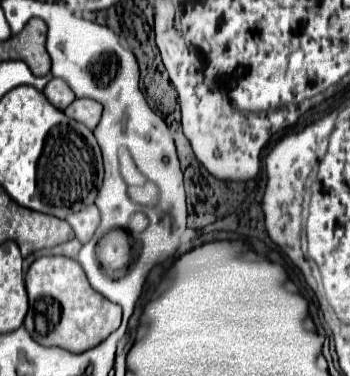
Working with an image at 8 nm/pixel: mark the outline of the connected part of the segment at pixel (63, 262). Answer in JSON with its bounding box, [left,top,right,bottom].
[24,257,120,353]

